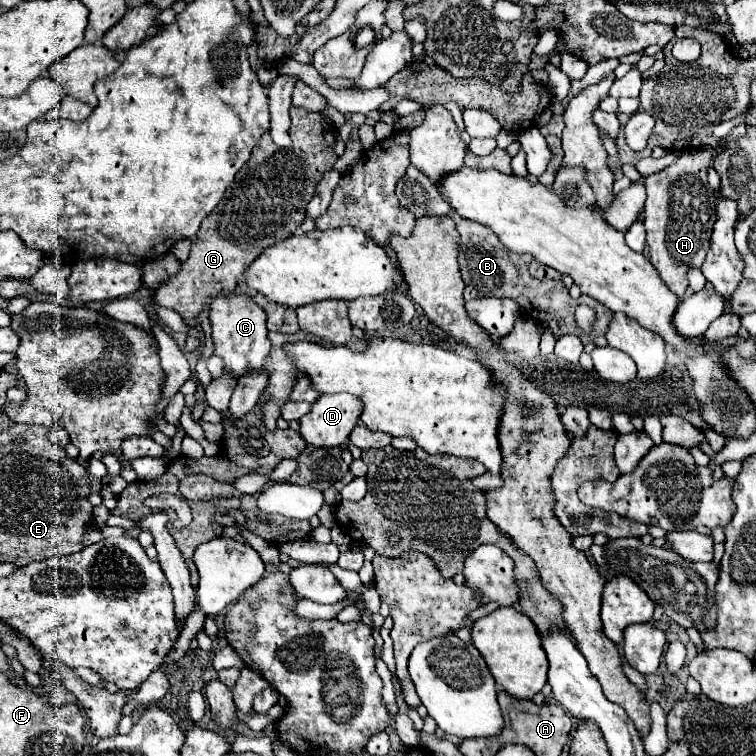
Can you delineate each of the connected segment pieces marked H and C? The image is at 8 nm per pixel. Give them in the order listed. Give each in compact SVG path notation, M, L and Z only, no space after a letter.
M746 123L738 125L720 145L686 151L678 161L646 179L648 199L642 219L646 227L650 263L658 269L662 281L670 287L670 291L674 291L680 299L688 289L688 271L692 267L700 269L704 263L712 237L712 223L716 223L716 195L708 185L708 167L712 165L716 155L726 151L726 141L740 139L746 129Z
M220 295L210 303L210 323L212 323L212 341L214 355L222 357L224 367L234 375L242 377L248 371L260 371L264 359L270 353L268 329L264 309L252 303L248 295Z

